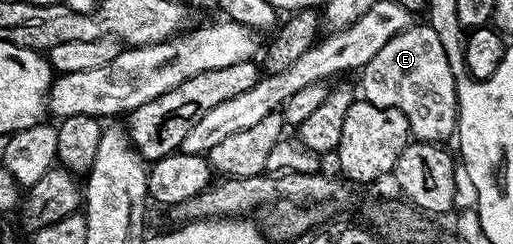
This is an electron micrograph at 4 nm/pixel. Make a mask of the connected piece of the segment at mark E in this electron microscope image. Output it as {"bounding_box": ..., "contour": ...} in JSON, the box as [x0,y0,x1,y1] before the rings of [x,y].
{"bounding_box":[360,23,458,144],"contour":[[[428,23],[413,24],[400,35],[393,36],[361,70],[360,77],[362,77],[360,93],[363,100],[374,106],[396,107],[403,111],[409,120],[410,134],[415,140],[439,144],[447,142],[448,137],[455,136],[458,119],[458,89],[455,87],[454,77],[442,44]]]}

